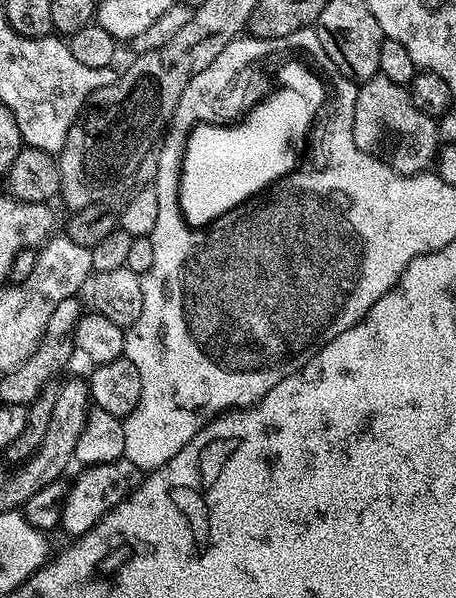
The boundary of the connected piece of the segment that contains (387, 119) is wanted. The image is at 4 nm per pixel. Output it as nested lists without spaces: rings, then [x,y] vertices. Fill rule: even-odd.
[[[380,73],[364,80],[357,88],[355,97],[355,121],[353,122],[355,145],[363,149],[371,157],[383,161],[391,169],[401,175],[420,175],[434,166],[439,150],[437,138],[437,120],[432,119],[423,109],[418,109],[415,101],[411,101],[408,86],[391,81],[391,77],[383,77]]]

